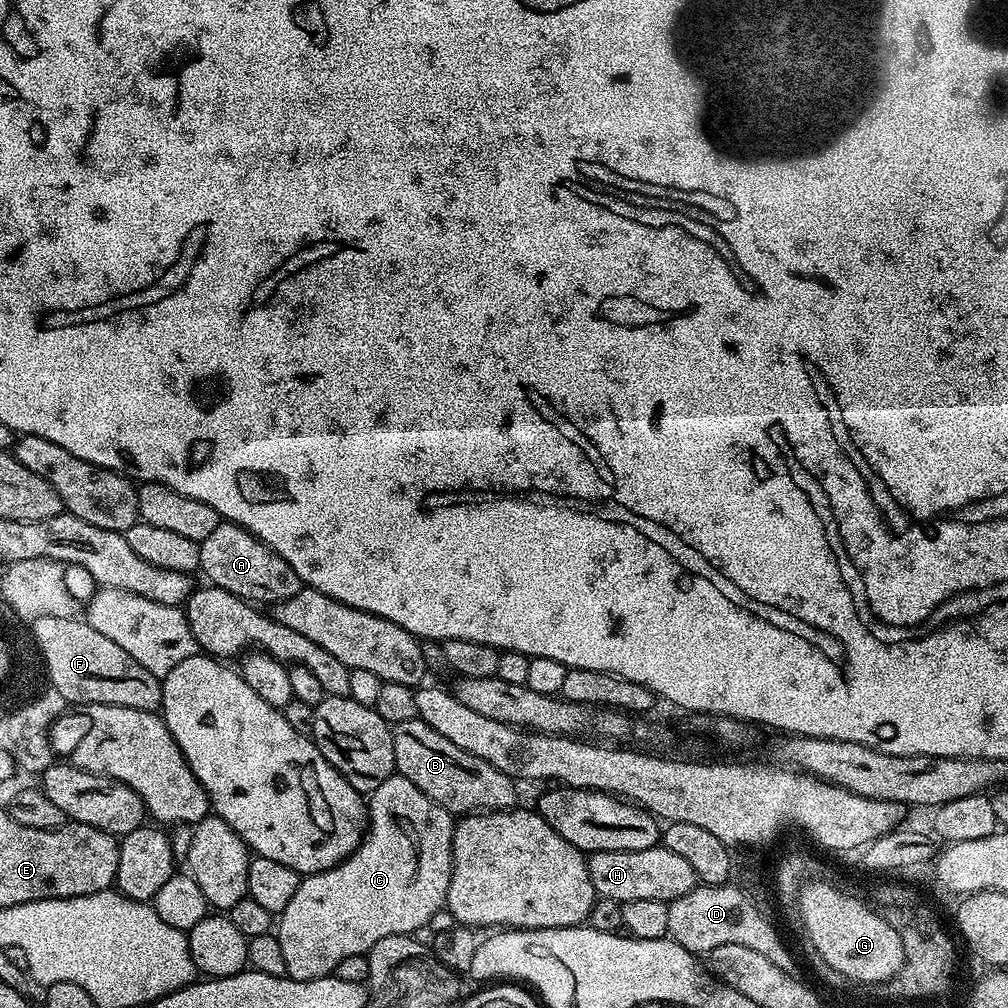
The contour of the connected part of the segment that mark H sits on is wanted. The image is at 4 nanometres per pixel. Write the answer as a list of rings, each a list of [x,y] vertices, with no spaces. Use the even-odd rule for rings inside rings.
[[[663,846],[647,848],[646,850],[602,850],[591,853],[587,857],[588,876],[599,899],[612,899],[619,905],[626,902],[654,902],[663,900],[665,902],[676,900],[682,894],[690,894],[692,888],[697,887],[698,881],[694,874],[694,866],[684,861],[680,855],[674,854],[674,850]]]

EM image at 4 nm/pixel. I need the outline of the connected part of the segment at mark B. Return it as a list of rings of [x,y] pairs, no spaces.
[[[417,718],[410,722],[398,722],[391,725],[391,729],[396,772],[410,778],[410,782],[414,782],[422,794],[438,802],[438,806],[453,814],[507,812],[517,807],[517,781],[502,774],[502,770],[490,766],[490,762],[482,762],[482,758],[466,754],[466,750],[454,746],[454,742],[442,738],[438,730],[426,726],[424,720]]]

